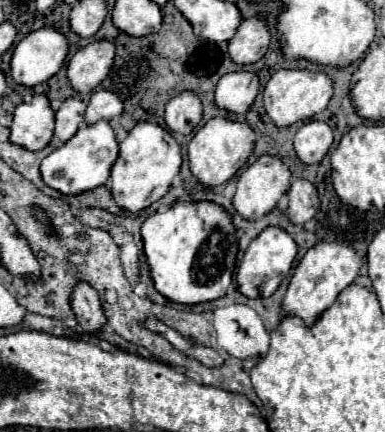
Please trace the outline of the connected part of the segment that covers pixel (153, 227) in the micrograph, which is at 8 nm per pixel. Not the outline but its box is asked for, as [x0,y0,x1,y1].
[140,203,238,305]

